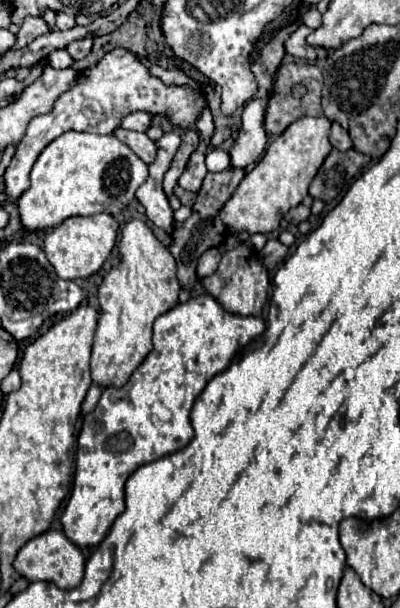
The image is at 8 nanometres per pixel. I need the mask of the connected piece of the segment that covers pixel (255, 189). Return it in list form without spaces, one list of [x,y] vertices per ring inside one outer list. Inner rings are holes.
[[[300,117],[278,139],[274,139],[260,163],[246,173],[232,199],[220,211],[228,229],[248,233],[270,233],[278,229],[280,219],[308,195],[308,185],[332,151],[328,141],[330,121],[326,117]]]

